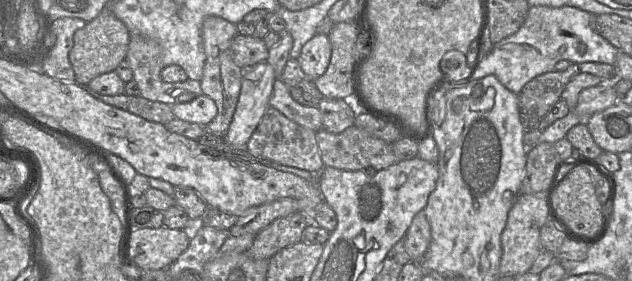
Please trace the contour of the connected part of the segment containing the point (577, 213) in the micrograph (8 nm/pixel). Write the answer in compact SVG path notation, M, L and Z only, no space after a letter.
M580 165L570 170L554 191L552 205L572 232L592 238L600 226L601 207L588 169Z

